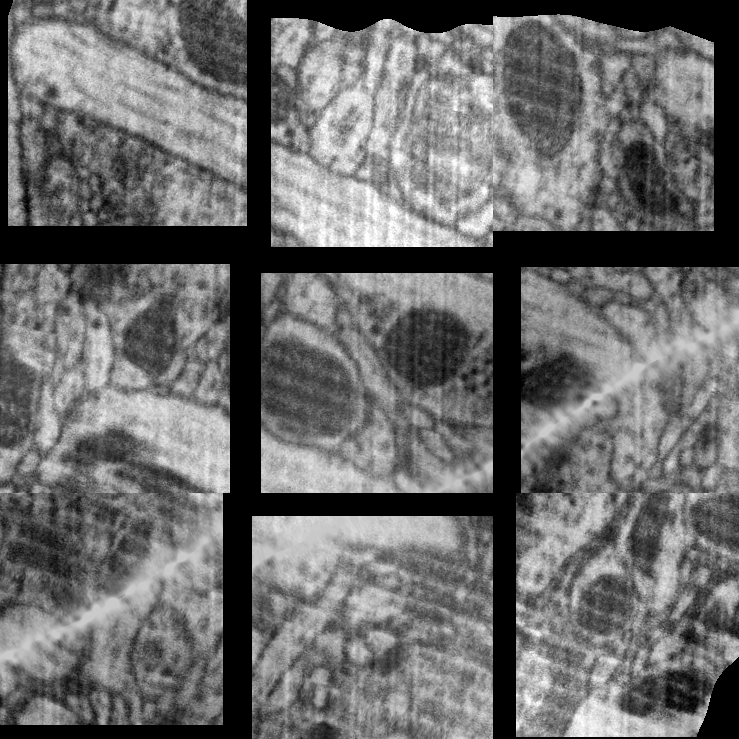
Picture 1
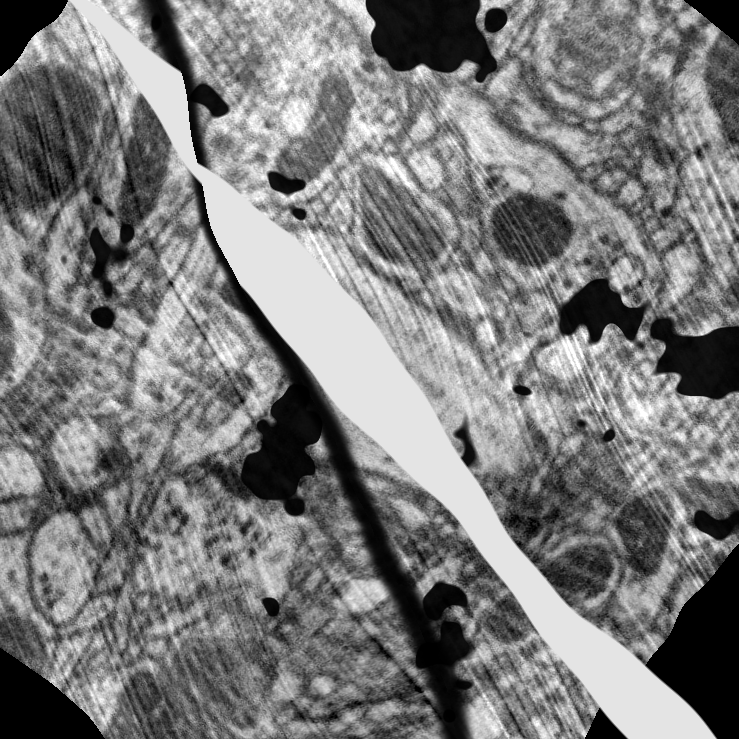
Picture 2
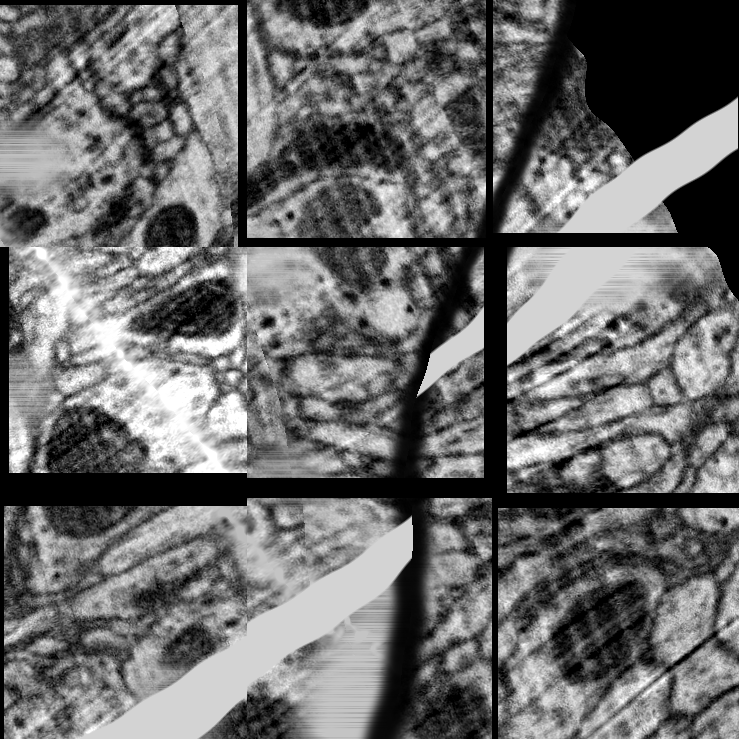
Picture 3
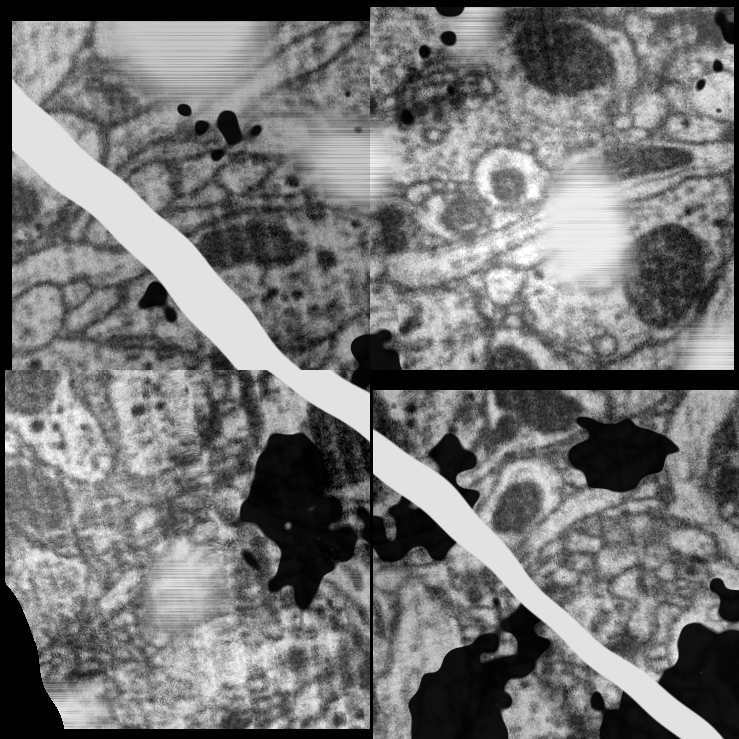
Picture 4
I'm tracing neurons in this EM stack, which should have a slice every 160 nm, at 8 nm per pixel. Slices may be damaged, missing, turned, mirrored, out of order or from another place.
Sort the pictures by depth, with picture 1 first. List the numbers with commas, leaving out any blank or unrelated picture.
1, 2, 3, 4

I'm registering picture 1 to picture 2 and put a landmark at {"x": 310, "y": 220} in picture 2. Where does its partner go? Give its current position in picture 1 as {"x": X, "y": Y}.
{"x": 178, "y": 396}

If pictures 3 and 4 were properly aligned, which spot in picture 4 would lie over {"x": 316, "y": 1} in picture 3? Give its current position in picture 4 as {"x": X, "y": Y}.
{"x": 324, "y": 658}

